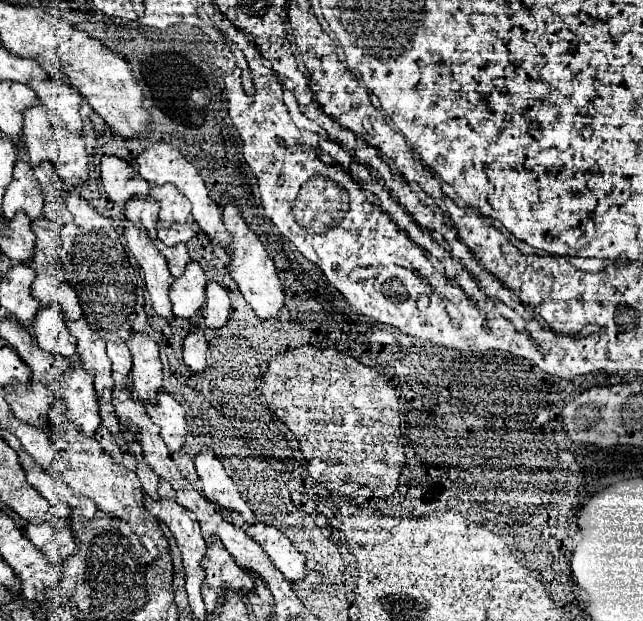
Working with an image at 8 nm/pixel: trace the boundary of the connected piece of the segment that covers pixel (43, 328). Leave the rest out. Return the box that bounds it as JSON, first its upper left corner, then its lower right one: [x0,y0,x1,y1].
[33,304,77,358]

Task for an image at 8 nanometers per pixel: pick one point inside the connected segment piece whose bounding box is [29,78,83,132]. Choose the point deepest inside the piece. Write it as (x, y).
(65, 100)

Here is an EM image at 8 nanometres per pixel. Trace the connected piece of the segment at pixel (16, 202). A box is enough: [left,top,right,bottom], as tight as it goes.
[3,162,43,220]

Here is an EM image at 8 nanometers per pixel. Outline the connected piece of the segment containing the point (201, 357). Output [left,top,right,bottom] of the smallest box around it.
[183,328,207,372]

